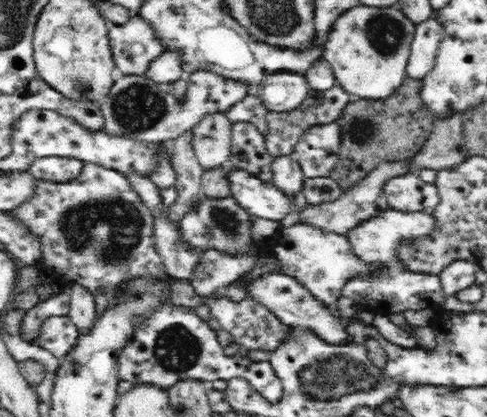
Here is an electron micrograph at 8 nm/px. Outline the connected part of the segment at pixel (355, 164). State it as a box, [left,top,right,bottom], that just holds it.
[330,79,435,191]

